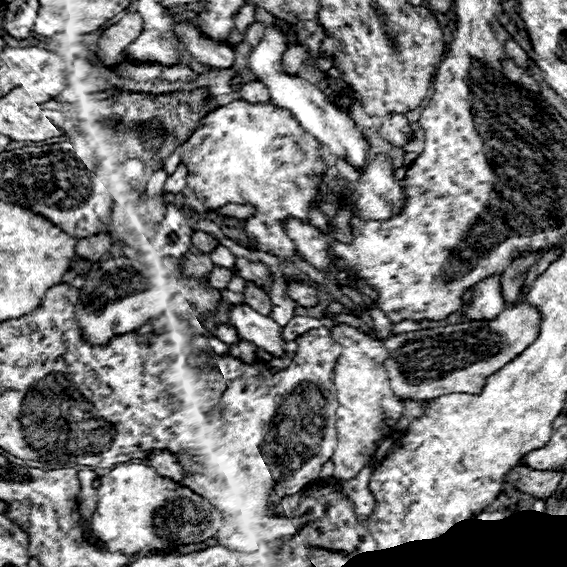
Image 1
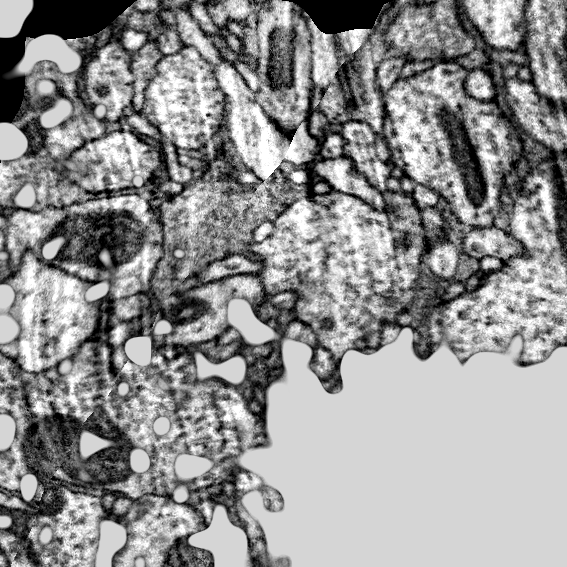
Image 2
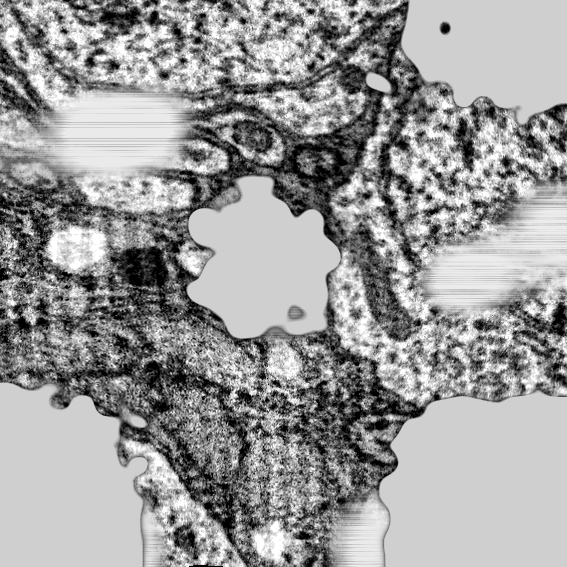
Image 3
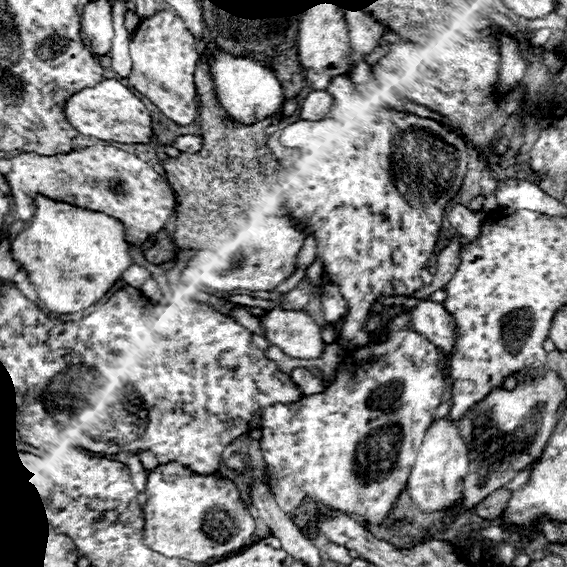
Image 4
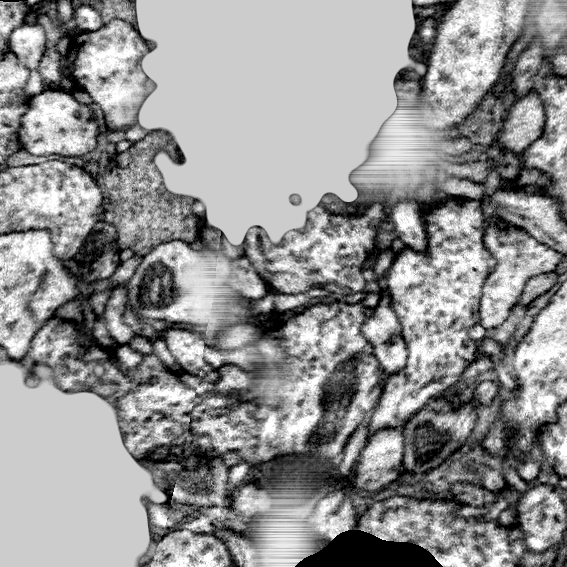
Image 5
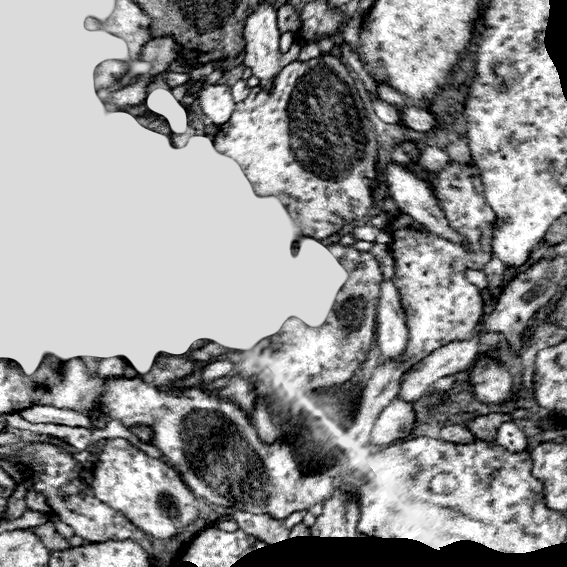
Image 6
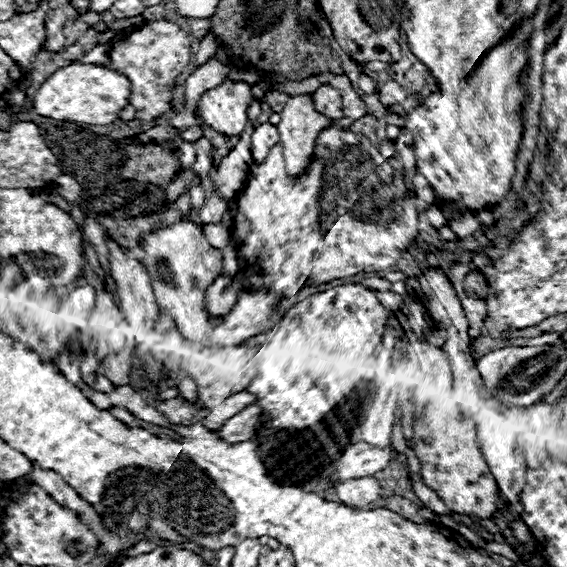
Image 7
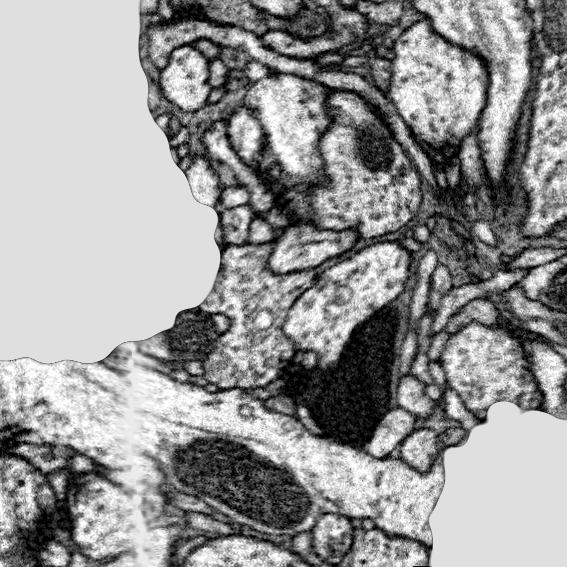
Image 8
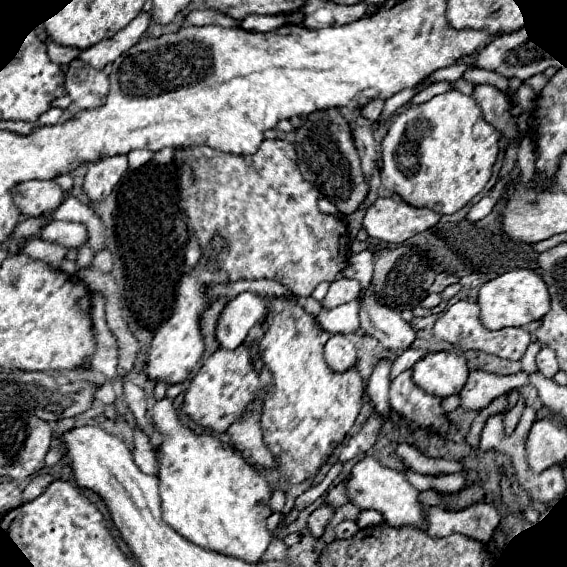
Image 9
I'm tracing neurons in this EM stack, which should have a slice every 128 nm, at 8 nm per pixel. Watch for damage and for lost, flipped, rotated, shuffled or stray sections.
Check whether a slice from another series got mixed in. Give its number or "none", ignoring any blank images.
3

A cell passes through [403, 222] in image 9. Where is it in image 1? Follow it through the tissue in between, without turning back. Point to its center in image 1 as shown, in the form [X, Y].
[264, 332]

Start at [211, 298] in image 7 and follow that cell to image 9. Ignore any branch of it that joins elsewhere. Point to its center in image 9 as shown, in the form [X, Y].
[343, 290]

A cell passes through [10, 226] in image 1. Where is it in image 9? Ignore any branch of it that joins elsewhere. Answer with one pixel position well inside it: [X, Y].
[440, 156]

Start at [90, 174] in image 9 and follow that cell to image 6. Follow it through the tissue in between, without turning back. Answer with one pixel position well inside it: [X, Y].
[454, 359]

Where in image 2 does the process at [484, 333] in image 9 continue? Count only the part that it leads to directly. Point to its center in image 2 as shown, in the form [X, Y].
[185, 103]

